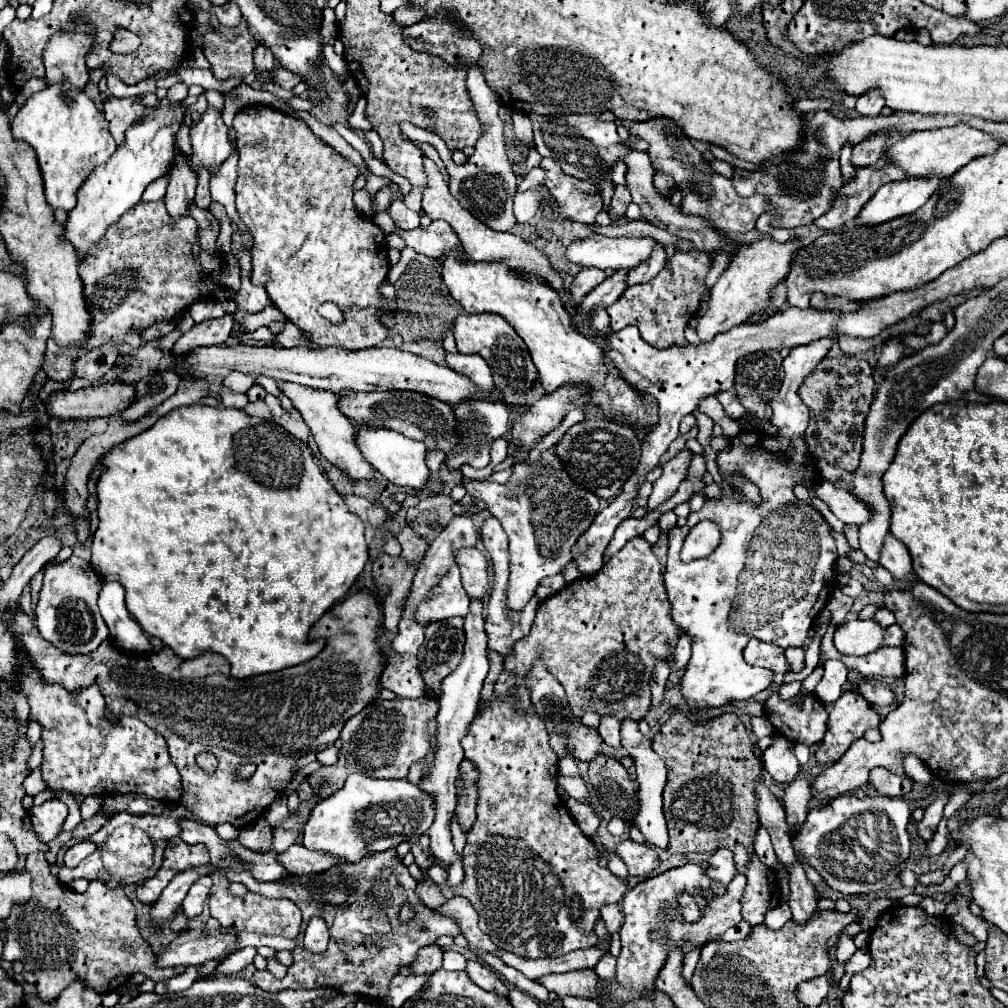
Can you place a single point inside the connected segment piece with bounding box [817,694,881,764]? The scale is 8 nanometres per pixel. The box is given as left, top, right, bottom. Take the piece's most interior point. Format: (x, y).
(850, 716)

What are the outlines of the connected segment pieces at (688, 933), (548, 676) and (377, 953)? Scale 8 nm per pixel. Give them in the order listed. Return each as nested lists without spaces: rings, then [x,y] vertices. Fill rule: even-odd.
[[[685,864],[673,870],[667,870],[655,878],[647,878],[639,882],[631,892],[623,898],[623,914],[625,922],[621,926],[621,954],[617,956],[617,980],[623,986],[631,986],[637,994],[649,996],[655,990],[655,978],[659,970],[665,964],[665,956],[669,952],[669,946],[681,946],[683,952],[689,952],[691,948],[701,948],[705,942],[715,940],[715,936],[723,934],[727,928],[737,926],[742,920],[741,904],[739,900],[746,884],[745,875],[737,873],[728,885],[723,896],[713,896],[709,904],[701,910],[703,918],[699,922],[687,924],[681,920],[679,906],[677,906],[677,894],[699,894],[703,888],[709,888],[711,878],[705,874],[705,870],[697,864]]]
[[[537,658],[533,662],[533,668],[527,672],[525,676],[525,684],[529,688],[529,696],[531,696],[531,704],[535,706],[539,718],[545,722],[547,726],[547,732],[551,736],[551,748],[557,752],[557,756],[565,756],[567,752],[573,754],[577,760],[583,760],[583,762],[589,762],[593,760],[595,756],[601,754],[601,738],[595,730],[591,728],[585,728],[581,724],[581,720],[577,716],[573,716],[571,708],[567,706],[565,702],[565,690],[563,686],[559,684],[559,680],[547,670],[547,666],[541,662],[541,658]]]
[[[395,848],[387,850],[387,852],[365,856],[357,864],[341,864],[323,874],[297,876],[293,882],[287,880],[283,884],[281,882],[257,882],[251,876],[251,872],[237,872],[237,864],[241,864],[241,862],[243,860],[237,860],[233,866],[223,870],[223,874],[231,882],[243,882],[251,892],[257,892],[263,896],[293,900],[299,906],[299,910],[303,912],[303,924],[301,924],[301,932],[297,936],[297,948],[293,950],[295,964],[291,968],[287,968],[287,976],[283,980],[277,980],[269,970],[257,970],[253,974],[255,986],[265,992],[281,992],[287,988],[297,990],[297,988],[329,986],[343,994],[359,994],[359,996],[369,996],[369,998],[379,1000],[389,990],[389,982],[399,972],[399,968],[403,964],[411,964],[415,960],[419,948],[433,944],[443,934],[447,934],[447,936],[459,934],[457,922],[453,922],[451,918],[441,918],[439,914],[427,910],[425,904],[415,896],[417,882],[409,874],[409,870],[403,866]],[[319,878],[347,880],[349,892],[351,892],[349,900],[343,906],[335,906],[329,910],[323,910],[321,906],[317,908],[313,902],[313,892],[305,884],[319,880]],[[407,904],[415,910],[415,920],[401,924],[399,910]],[[313,916],[325,918],[327,928],[329,928],[329,946],[323,954],[311,954],[303,946],[305,928]],[[419,924],[425,924],[427,930],[419,930],[417,928]]]

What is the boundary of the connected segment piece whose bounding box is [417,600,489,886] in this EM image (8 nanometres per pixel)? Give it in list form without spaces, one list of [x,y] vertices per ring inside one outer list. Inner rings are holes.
[[[471,600],[469,606],[469,614],[465,616],[465,652],[463,652],[463,660],[457,666],[457,670],[453,670],[441,684],[443,692],[439,698],[439,714],[437,714],[437,736],[435,736],[435,752],[433,752],[433,762],[427,770],[427,776],[421,778],[421,782],[417,786],[421,786],[421,790],[425,790],[427,794],[435,796],[435,820],[433,826],[427,830],[429,838],[431,838],[431,852],[451,864],[451,868],[447,870],[449,874],[449,884],[457,886],[463,882],[463,864],[453,848],[451,842],[451,818],[453,818],[453,810],[457,806],[457,794],[455,794],[455,780],[459,774],[459,764],[463,760],[463,748],[461,748],[461,738],[467,734],[469,722],[473,720],[475,712],[477,712],[477,702],[479,702],[479,692],[483,686],[483,680],[489,672],[489,662],[487,662],[487,634],[485,634],[485,618],[483,618],[483,602],[481,600]]]

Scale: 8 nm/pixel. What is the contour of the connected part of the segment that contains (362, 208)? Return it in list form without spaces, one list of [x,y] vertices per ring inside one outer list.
[[[363,188],[363,190],[355,190],[353,200],[355,200],[357,210],[359,210],[361,214],[365,214],[367,218],[371,218],[371,194],[369,194],[365,188]]]

